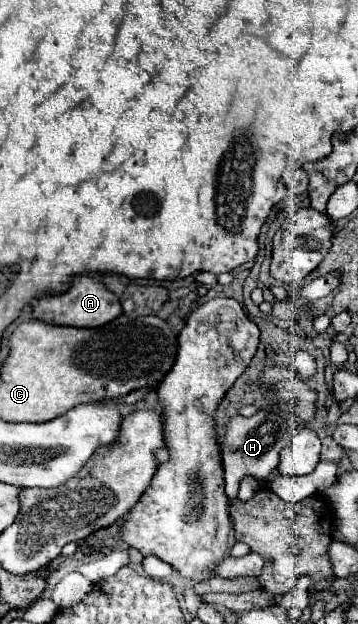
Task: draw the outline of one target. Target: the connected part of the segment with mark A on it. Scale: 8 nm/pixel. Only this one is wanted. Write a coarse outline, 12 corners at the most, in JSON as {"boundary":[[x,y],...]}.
{"boundary":[[90,275],[66,293],[34,299],[38,321],[102,327],[122,313],[118,297]]}

